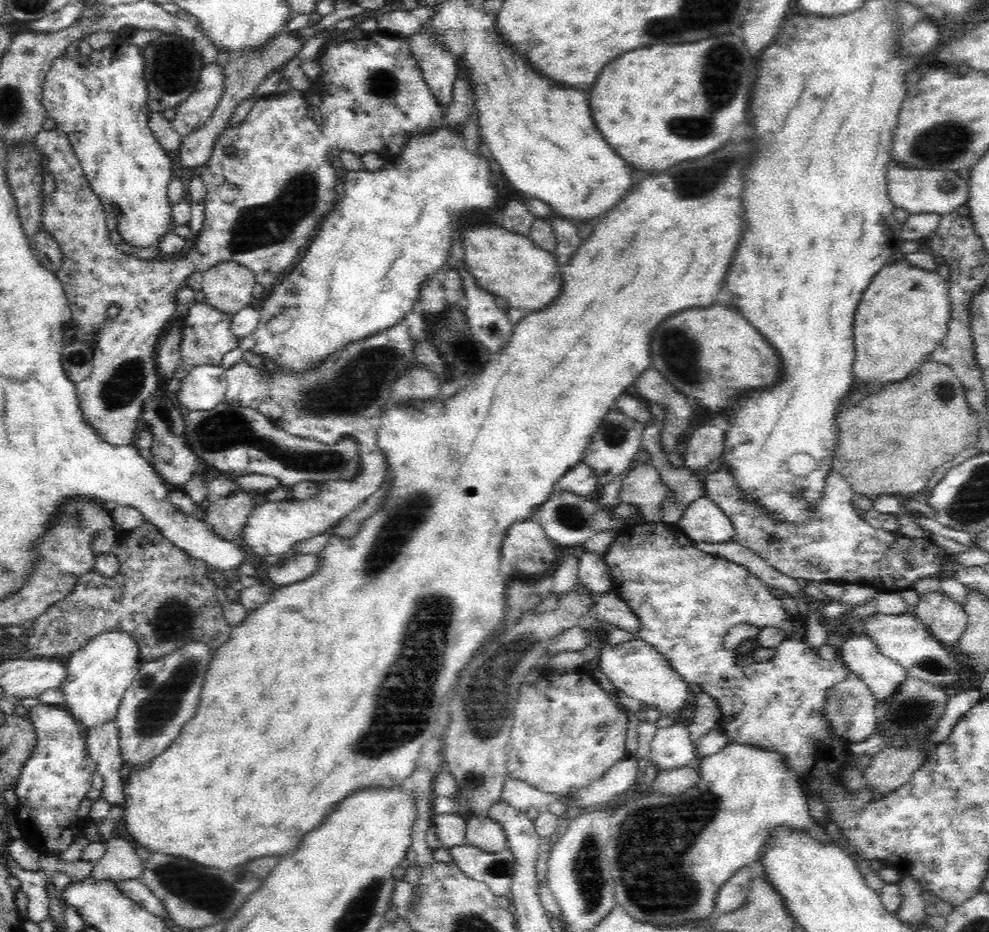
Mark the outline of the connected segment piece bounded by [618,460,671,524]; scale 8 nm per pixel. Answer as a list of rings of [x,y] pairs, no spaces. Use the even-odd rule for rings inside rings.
[[[636,460],[622,482],[618,499],[638,507],[647,524],[663,522],[662,503],[671,491],[661,480],[660,473],[651,464]]]

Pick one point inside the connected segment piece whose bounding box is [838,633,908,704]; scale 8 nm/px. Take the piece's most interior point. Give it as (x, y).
(860, 654)

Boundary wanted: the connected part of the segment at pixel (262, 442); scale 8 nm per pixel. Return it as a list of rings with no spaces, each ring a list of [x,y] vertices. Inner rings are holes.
[[[220,403],[212,410],[184,410],[184,437],[186,443],[198,455],[202,467],[215,473],[228,472],[238,476],[246,474],[268,474],[276,477],[286,487],[298,482],[328,480],[352,480],[361,465],[357,444],[344,439],[338,444],[328,445],[310,440],[276,427],[268,418],[249,406]]]

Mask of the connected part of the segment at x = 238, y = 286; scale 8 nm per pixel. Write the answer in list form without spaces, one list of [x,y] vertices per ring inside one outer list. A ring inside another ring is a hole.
[[[219,262],[201,274],[201,277],[204,302],[222,313],[235,315],[241,308],[256,301],[252,297],[257,283],[255,274],[242,263]]]

